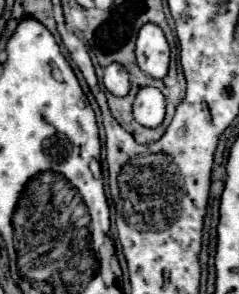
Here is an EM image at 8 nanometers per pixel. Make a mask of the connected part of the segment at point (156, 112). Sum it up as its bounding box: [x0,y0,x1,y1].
[134,88,164,128]

